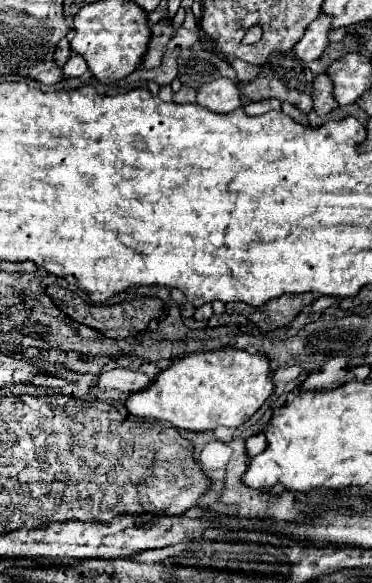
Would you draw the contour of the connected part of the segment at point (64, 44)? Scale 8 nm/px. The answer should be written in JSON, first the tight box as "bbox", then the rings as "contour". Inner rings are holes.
{"bbox":[55,38,71,68],"contour":[[[63,38],[61,42],[59,42],[59,46],[57,46],[57,50],[55,50],[55,64],[61,68],[67,60],[69,60],[69,56],[71,56],[71,48],[69,48],[69,40],[67,38]]]}

